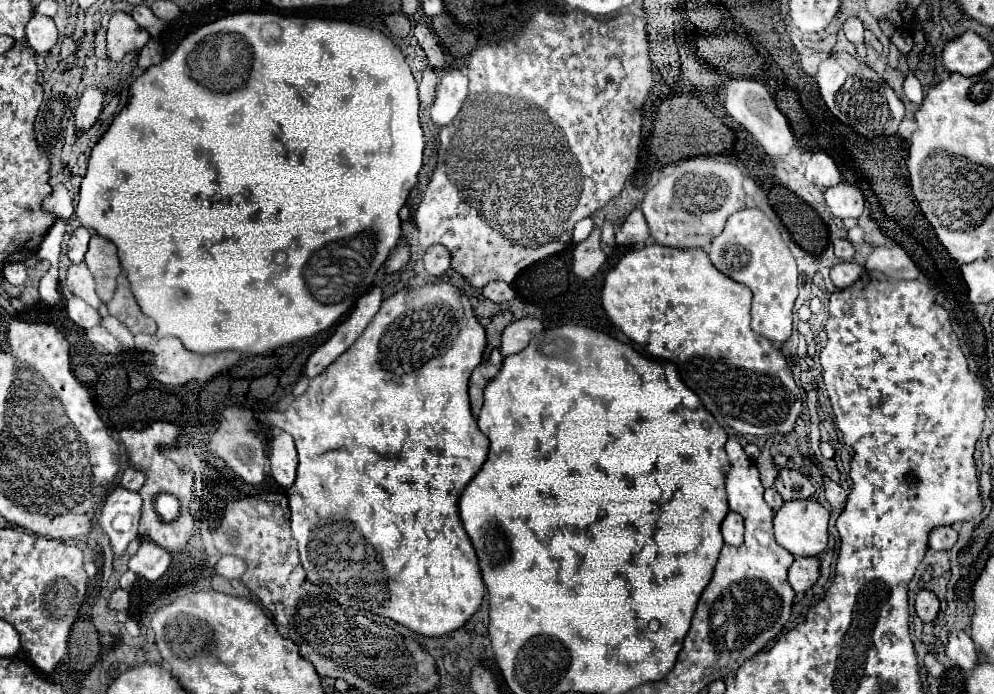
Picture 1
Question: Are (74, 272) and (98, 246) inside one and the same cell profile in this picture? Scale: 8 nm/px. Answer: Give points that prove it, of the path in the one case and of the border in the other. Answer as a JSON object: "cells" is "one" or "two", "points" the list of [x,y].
{"cells":"two","points":[[84,262],[87,264],[88,270],[93,274],[96,283],[96,292],[97,295],[101,298],[102,304]]}

